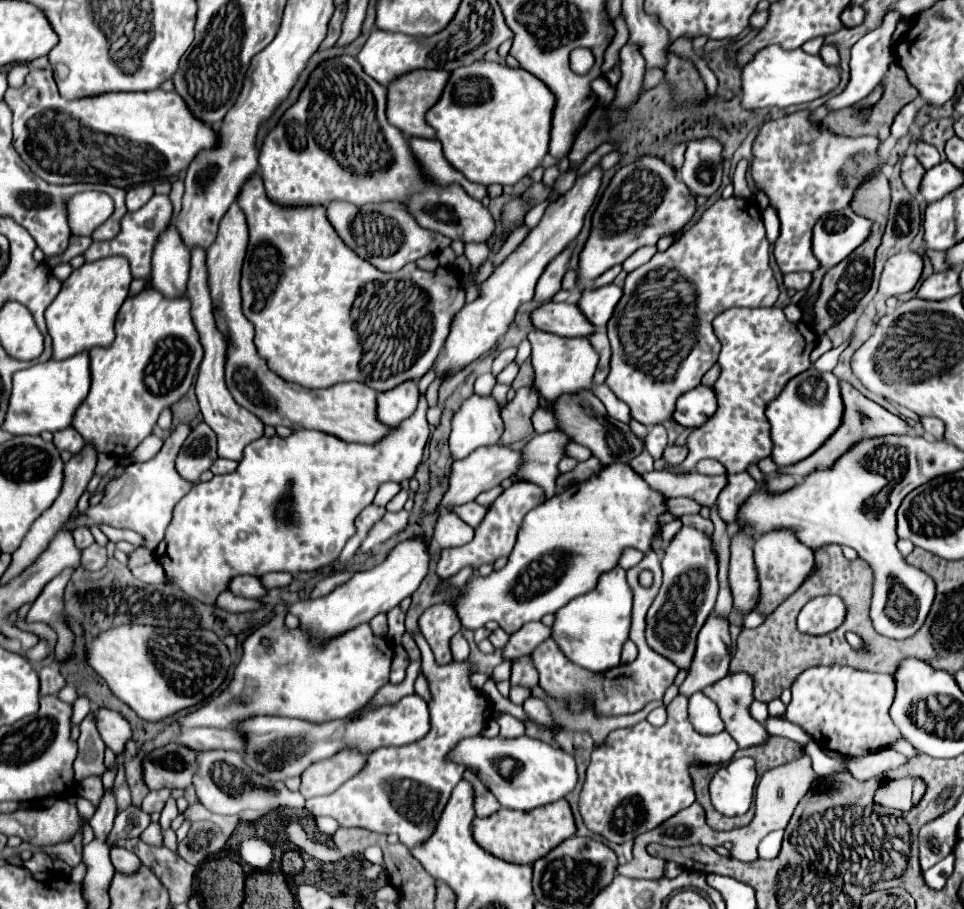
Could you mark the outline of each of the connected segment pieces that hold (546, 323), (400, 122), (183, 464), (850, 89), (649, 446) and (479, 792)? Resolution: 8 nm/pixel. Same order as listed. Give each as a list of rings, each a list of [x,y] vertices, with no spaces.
[[[545,302],[539,308],[531,312],[531,324],[537,330],[551,332],[557,336],[565,338],[575,338],[575,336],[589,336],[595,328],[585,320],[577,304],[567,304],[567,302]]]
[[[417,70],[393,80],[393,84],[387,88],[387,120],[395,128],[399,128],[405,136],[435,138],[435,130],[425,124],[425,112],[441,96],[447,78],[449,78],[449,72],[445,70]]]
[[[199,422],[177,456],[177,472],[189,482],[199,482],[199,476],[209,470],[209,466],[217,460],[217,438],[215,432]]]
[[[891,10],[891,12],[885,16],[883,24],[881,24],[877,30],[865,34],[865,36],[851,48],[851,62],[849,62],[849,66],[851,66],[851,80],[849,80],[847,88],[845,88],[839,96],[833,96],[833,98],[825,104],[825,106],[829,108],[829,112],[835,112],[835,110],[841,110],[841,108],[853,106],[855,102],[863,100],[865,96],[869,96],[869,94],[879,86],[879,82],[883,80],[883,76],[885,76],[887,70],[889,70],[889,64],[895,60],[893,50],[891,50],[891,34],[895,32],[899,20],[901,20],[901,12]]]
[[[655,424],[651,426],[647,438],[645,438],[645,450],[649,450],[649,454],[657,460],[661,458],[661,452],[667,446],[667,430],[663,428],[663,424]]]
[[[467,772],[465,778],[469,782],[473,782],[473,790],[475,790],[475,800],[473,800],[473,808],[475,808],[475,816],[477,818],[485,818],[491,816],[493,812],[499,810],[499,802],[495,800],[495,796],[479,782],[477,776],[473,776],[473,772]]]

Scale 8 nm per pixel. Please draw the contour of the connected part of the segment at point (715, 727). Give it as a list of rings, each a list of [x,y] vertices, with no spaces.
[[[697,692],[689,698],[689,720],[693,728],[701,734],[719,734],[725,730],[725,724],[719,716],[719,708],[705,694]]]

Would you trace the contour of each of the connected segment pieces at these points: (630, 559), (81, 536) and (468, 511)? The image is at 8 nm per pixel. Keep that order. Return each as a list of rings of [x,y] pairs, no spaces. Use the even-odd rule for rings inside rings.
[[[627,548],[623,554],[621,554],[621,560],[619,560],[619,566],[621,568],[633,568],[635,564],[639,564],[641,562],[641,558],[643,558],[643,554],[639,552],[639,550],[635,550],[635,548]]]
[[[77,528],[73,532],[73,536],[75,536],[75,546],[77,548],[87,548],[87,546],[91,546],[95,542],[93,534],[89,532],[89,528]]]
[[[469,502],[469,504],[461,504],[461,506],[453,506],[451,512],[455,512],[465,524],[469,524],[471,528],[477,528],[481,524],[481,520],[487,514],[487,508],[479,506],[477,502]]]

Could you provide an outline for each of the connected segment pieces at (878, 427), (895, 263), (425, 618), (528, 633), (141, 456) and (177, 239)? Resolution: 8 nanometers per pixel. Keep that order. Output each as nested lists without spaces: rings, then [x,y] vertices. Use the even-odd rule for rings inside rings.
[[[841,382],[841,394],[843,394],[843,402],[845,402],[845,416],[843,416],[841,428],[839,428],[815,454],[811,454],[807,460],[801,460],[799,464],[789,466],[789,468],[779,468],[777,472],[781,472],[781,474],[791,474],[791,476],[795,476],[795,478],[803,478],[803,476],[807,476],[809,472],[813,472],[815,468],[829,468],[829,466],[833,466],[833,462],[841,456],[841,452],[847,452],[855,442],[859,442],[859,440],[863,440],[863,438],[887,436],[887,434],[909,434],[911,428],[909,428],[909,424],[907,424],[903,418],[899,418],[899,416],[887,412],[883,406],[871,402],[869,398],[865,398],[863,394],[859,394],[851,384]]]
[[[901,250],[891,256],[881,272],[879,280],[879,294],[883,296],[899,296],[917,284],[923,270],[923,260],[913,250]]]
[[[435,604],[427,608],[419,618],[419,630],[429,642],[437,664],[449,664],[453,660],[449,640],[461,630],[461,620],[453,606]]]
[[[541,622],[525,624],[519,632],[515,632],[511,636],[507,646],[503,648],[503,660],[515,660],[519,656],[525,656],[525,654],[533,652],[533,648],[537,648],[537,644],[541,644],[549,636],[551,636],[549,626],[545,626]]]
[[[151,434],[147,440],[143,440],[143,442],[141,442],[141,444],[135,448],[135,452],[131,454],[131,458],[133,458],[135,462],[149,460],[149,458],[153,458],[153,456],[155,456],[155,454],[161,450],[161,444],[163,444],[163,440]]]
[[[173,222],[165,228],[157,244],[153,248],[151,258],[151,280],[149,284],[157,288],[165,296],[181,296],[185,294],[185,284],[189,278],[189,248],[181,236],[177,236],[177,228]]]

